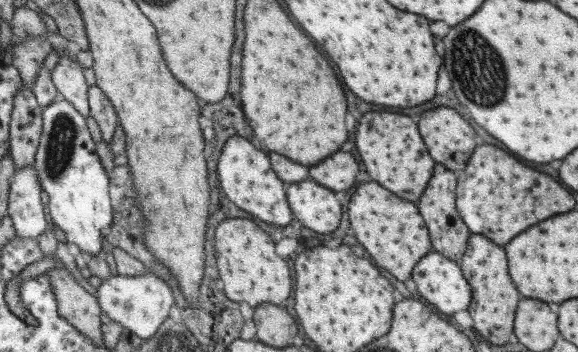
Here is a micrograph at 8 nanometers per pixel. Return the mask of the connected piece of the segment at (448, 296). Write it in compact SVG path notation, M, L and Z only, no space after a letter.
M438 253L424 255L412 269L412 281L418 293L440 313L452 315L467 309L471 290L461 269Z

